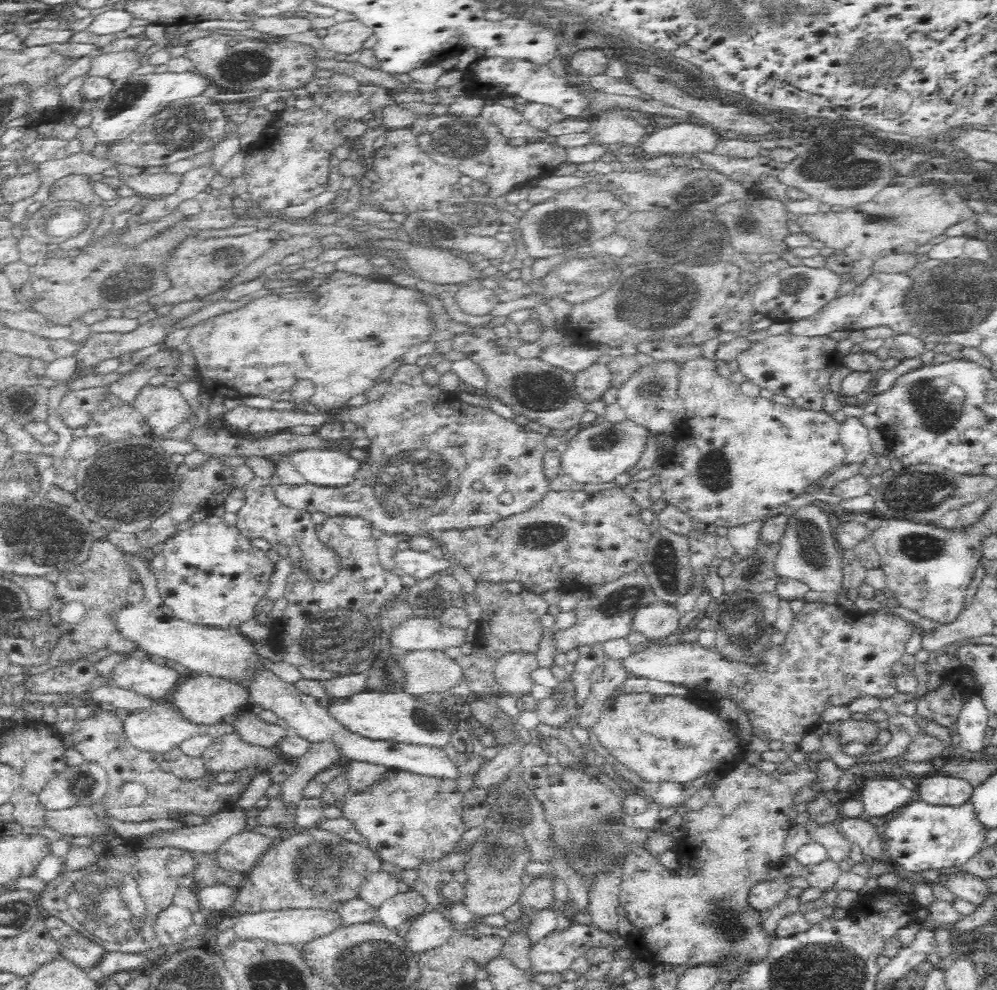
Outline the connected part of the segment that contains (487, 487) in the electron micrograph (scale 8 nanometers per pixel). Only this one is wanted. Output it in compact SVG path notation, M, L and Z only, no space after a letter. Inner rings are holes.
M403 364L398 368L396 374L392 376L389 387L383 397L380 397L374 402L368 402L364 406L358 408L339 409L336 414L328 414L328 418L325 418L325 422L346 422L348 420L358 424L358 426L364 428L365 436L370 440L371 453L366 462L361 462L360 470L356 472L356 481L347 484L340 488L321 487L312 483L306 483L304 485L291 485L291 484L276 484L273 486L273 495L276 500L279 500L283 505L288 505L292 508L304 509L308 512L323 512L326 516L336 515L348 515L356 516L360 515L364 519L368 519L372 523L372 526L382 530L387 534L395 534L399 537L408 538L412 535L420 533L421 535L430 534L434 535L442 529L458 529L464 530L467 528L482 526L490 524L494 521L503 519L504 517L515 515L516 513L524 512L528 510L535 502L542 500L542 497L550 492L550 478L544 473L544 456L546 456L547 448L544 444L545 437L532 431L524 426L518 425L514 421L506 420L501 416L498 416L493 410L486 410L475 407L474 405L468 405L464 403L464 400L460 400L456 391L445 392L440 390L439 387L428 387L423 382L422 367L416 364ZM482 481L483 490L475 490L475 483ZM504 491L510 491L513 494L513 502L506 505L498 500L499 495Z

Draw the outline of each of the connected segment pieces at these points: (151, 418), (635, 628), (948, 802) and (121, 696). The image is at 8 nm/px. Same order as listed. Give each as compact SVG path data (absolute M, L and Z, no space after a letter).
M146 386L138 394L134 410L145 418L149 434L154 438L168 438L193 416L190 404L177 389Z
M652 602L634 612L629 632L636 632L648 641L663 639L676 632L680 614L664 602Z
M933 773L922 780L915 794L926 805L960 807L971 800L975 788L966 780Z
M113 682L102 683L90 690L90 694L99 706L111 705L114 709L122 708L131 712L133 709L146 708L158 700L146 698L137 692L118 687Z

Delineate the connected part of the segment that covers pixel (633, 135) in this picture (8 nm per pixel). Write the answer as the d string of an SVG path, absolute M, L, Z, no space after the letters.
M612 112L598 118L598 122L594 124L594 134L598 144L622 142L628 145L630 142L642 142L646 130L632 118L624 118Z

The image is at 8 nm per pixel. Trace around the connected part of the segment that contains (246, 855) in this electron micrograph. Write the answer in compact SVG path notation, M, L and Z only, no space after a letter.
M242 830L228 837L219 847L219 862L225 868L249 872L261 854L276 840L260 832Z

